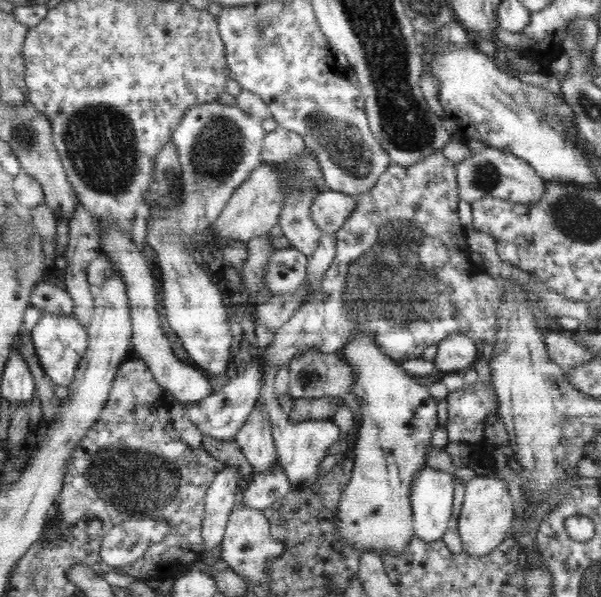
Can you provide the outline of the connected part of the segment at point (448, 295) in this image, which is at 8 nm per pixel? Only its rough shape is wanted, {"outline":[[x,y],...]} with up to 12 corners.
{"outline":[[391,163],[335,233],[319,292],[182,405],[236,442],[265,367],[361,330],[398,362],[493,346],[513,284],[473,274],[454,163]]}

